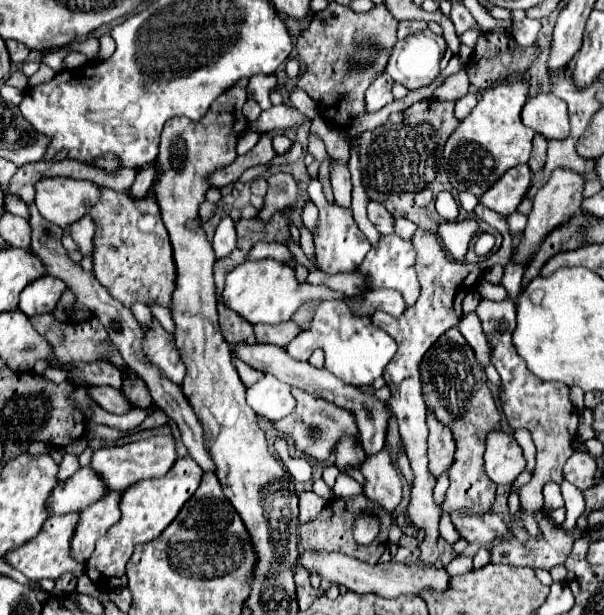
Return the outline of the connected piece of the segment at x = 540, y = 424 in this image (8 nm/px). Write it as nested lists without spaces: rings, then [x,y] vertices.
[[[482,299],[476,309],[482,329],[488,337],[488,343],[492,347],[492,363],[496,371],[502,377],[502,389],[500,389],[500,403],[504,417],[508,419],[508,425],[512,429],[524,427],[532,433],[534,445],[538,449],[536,453],[536,469],[534,477],[528,485],[520,489],[520,501],[522,501],[522,513],[520,523],[530,533],[530,537],[540,539],[540,525],[536,523],[536,515],[542,509],[542,489],[550,481],[562,481],[562,467],[566,459],[574,453],[572,441],[578,431],[578,411],[572,405],[568,397],[568,387],[564,383],[552,383],[552,381],[540,381],[536,375],[528,373],[528,367],[524,365],[524,359],[516,353],[516,347],[512,343],[512,333],[516,329],[516,305],[510,299],[504,301],[488,301]]]

